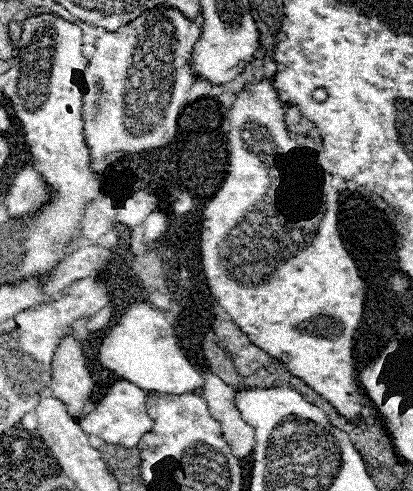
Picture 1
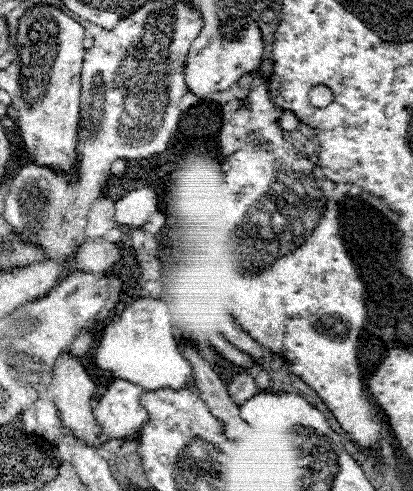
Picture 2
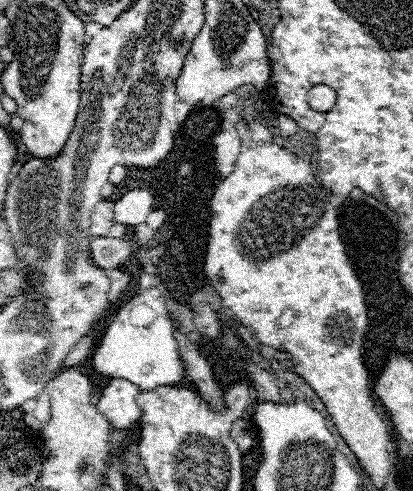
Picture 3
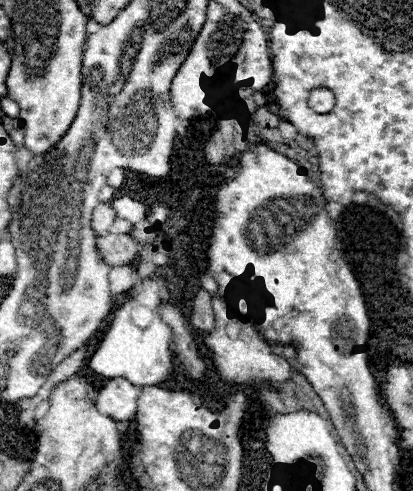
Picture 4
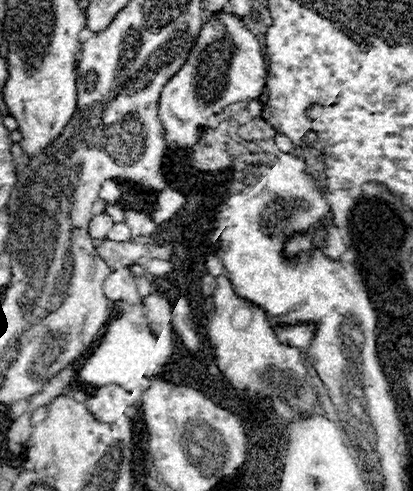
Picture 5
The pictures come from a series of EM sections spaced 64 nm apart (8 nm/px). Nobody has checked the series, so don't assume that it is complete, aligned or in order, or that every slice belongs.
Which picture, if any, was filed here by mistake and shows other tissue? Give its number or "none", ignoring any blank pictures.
none

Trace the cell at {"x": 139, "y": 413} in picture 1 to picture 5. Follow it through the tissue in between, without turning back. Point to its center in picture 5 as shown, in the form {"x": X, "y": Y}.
{"x": 110, "y": 405}

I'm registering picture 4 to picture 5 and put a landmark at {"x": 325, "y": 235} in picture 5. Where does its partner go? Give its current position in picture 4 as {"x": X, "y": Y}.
{"x": 319, "y": 244}

